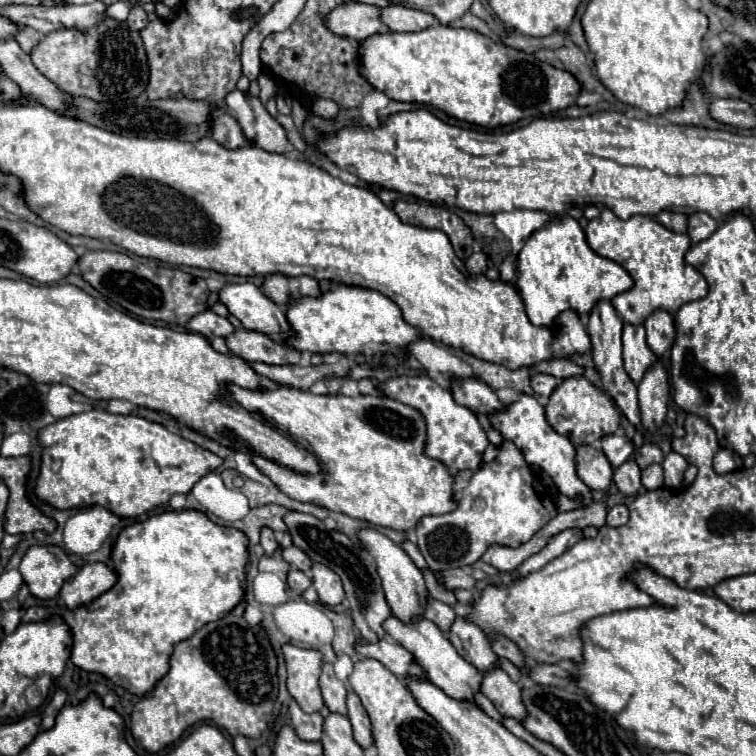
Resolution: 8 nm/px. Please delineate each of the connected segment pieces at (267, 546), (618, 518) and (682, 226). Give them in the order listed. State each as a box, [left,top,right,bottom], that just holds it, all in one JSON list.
[[260,529,278,555],[608,503,628,527],[654,211,686,233]]

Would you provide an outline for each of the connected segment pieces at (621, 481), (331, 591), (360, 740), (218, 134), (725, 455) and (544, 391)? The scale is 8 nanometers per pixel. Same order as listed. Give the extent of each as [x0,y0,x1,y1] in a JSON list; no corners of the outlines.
[[614,459,642,495],[312,563,344,605],[348,691,374,749],[208,105,246,149],[714,449,742,473],[532,373,556,395]]

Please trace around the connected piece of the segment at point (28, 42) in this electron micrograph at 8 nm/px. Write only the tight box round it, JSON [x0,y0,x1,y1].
[20,27,40,53]

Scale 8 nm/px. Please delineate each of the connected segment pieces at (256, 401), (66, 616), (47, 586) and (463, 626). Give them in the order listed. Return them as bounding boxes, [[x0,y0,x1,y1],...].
[[228,383,456,531],[24,509,248,695],[18,545,76,599],[448,615,498,671]]

